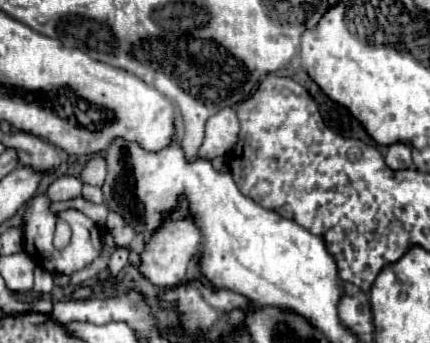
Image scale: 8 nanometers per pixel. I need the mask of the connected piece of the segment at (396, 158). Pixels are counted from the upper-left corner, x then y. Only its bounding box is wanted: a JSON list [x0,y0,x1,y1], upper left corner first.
[385,142,413,170]

